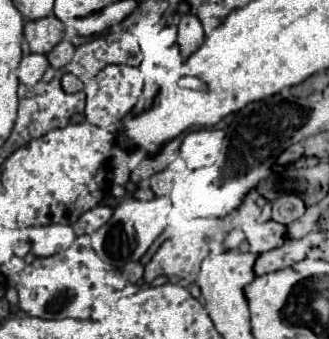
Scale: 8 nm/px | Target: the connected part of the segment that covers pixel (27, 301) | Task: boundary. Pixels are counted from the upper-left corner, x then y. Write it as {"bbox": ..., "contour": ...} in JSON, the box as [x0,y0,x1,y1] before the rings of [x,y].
{"bbox":[17,236,125,320],"contour":[[[79,236],[77,242],[47,258],[35,258],[31,264],[25,266],[21,272],[17,292],[19,292],[19,308],[25,310],[29,316],[37,318],[77,318],[87,320],[93,310],[93,300],[99,294],[99,286],[113,286],[123,288],[125,280],[119,276],[119,272],[113,272],[113,266],[99,260],[99,256],[93,252],[89,236]]]}

